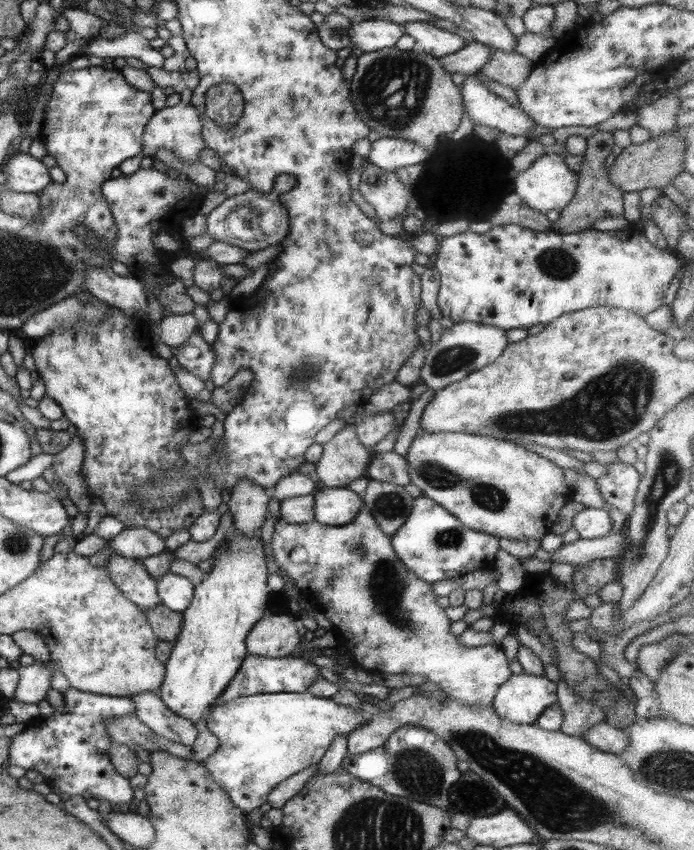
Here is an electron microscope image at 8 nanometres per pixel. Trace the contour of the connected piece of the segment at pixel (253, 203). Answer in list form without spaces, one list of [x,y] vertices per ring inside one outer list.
[[[248,188],[243,194],[228,197],[206,215],[206,232],[215,242],[220,242],[248,251],[257,252],[279,244],[289,231],[289,216],[280,196],[262,193]]]

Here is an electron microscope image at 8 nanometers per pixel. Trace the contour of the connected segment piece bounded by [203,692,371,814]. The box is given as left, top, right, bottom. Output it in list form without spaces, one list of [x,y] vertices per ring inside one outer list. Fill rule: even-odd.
[[[308,692],[262,693],[227,700],[215,705],[206,717],[206,728],[220,739],[220,746],[203,764],[210,771],[212,778],[228,793],[232,802],[248,814],[266,803],[268,794],[282,780],[319,763],[338,735],[346,734],[348,737],[356,729],[366,725],[370,713],[371,710],[367,707],[357,711],[350,706],[337,704],[331,698],[314,696]]]

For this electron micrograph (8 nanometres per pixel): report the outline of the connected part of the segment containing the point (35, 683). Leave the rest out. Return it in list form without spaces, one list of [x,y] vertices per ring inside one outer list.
[[[35,661],[31,666],[15,665],[19,672],[19,683],[15,690],[15,700],[24,702],[24,704],[38,704],[46,698],[46,691],[50,688],[51,674],[54,670],[59,670],[58,665],[54,661],[42,663]]]

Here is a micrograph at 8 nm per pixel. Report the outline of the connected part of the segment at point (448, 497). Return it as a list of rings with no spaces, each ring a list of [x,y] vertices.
[[[418,431],[405,456],[409,464],[412,484],[424,492],[424,496],[448,509],[464,526],[485,532],[498,538],[525,540],[538,539],[550,532],[560,509],[568,502],[570,487],[564,479],[564,469],[544,458],[532,449],[516,443],[478,436],[466,432]]]

